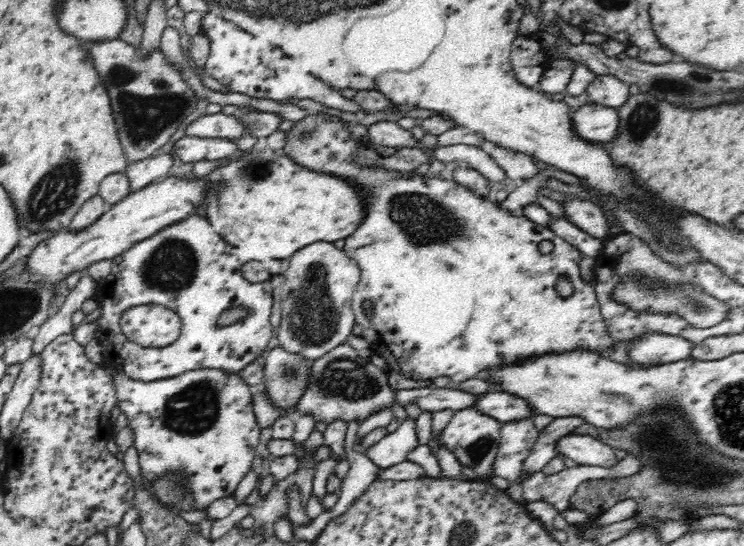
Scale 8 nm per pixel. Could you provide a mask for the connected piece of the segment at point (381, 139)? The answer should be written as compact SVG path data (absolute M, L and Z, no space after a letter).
M377 121L367 126L368 143L371 146L416 147L425 152L421 140L414 140L408 130L398 127L392 121Z

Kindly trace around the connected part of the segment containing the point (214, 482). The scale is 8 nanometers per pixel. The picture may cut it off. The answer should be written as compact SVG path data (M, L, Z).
M121 370L118 371L118 376L114 380L114 387L117 396L117 406L126 416L127 427L131 428L133 432L133 447L138 453L139 467L141 475L147 478L152 485L158 483L160 478L164 476L176 476L178 482L178 489L184 491L191 498L191 511L202 512L205 511L214 500L220 500L224 496L231 496L240 484L241 480L250 472L252 462L256 456L256 448L258 448L258 441L260 438L260 431L262 428L257 424L254 418L253 408L251 405L252 389L248 385L242 383L238 379L238 374L226 374L219 370L190 370L176 376L176 378L164 378L159 381L142 382L128 378Z

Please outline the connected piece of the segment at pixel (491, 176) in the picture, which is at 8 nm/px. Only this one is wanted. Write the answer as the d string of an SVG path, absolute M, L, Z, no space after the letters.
M451 144L439 146L433 154L435 160L442 162L458 162L477 170L490 182L502 182L506 180L506 171L496 164L488 153L469 144Z

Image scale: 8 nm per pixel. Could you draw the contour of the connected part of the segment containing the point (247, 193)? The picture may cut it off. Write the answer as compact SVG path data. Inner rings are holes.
M264 144L242 151L239 156L238 153L232 153L223 159L225 163L221 163L202 178L207 184L203 194L205 218L212 224L212 230L216 230L220 238L224 238L224 242L240 250L240 258L244 258L244 264L252 260L265 261L267 269L267 260L290 258L300 248L318 240L334 242L346 238L360 224L364 212L360 200L354 190L338 178L314 174Z

